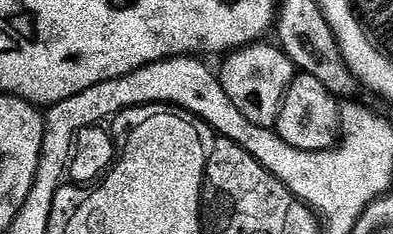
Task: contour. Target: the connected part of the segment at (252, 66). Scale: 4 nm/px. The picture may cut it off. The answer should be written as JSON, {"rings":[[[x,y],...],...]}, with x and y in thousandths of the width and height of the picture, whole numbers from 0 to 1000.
{"rings":[[[677,184],[634,188],[628,205],[588,218],[567,252],[578,256],[567,265],[565,308],[560,303],[575,415],[659,556],[695,551],[705,534],[707,474],[753,321],[748,274],[720,231],[715,205]]]}

